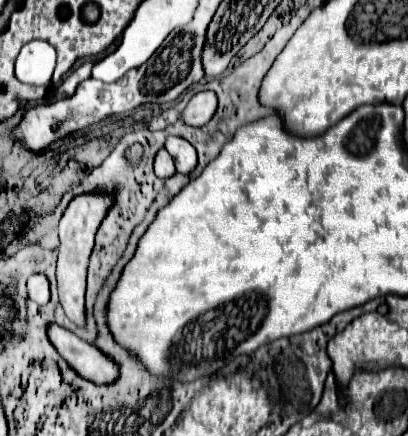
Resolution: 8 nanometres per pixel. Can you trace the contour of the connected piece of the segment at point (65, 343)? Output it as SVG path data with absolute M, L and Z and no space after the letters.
M57 324L49 326L49 338L59 354L69 362L69 366L83 378L95 384L113 384L113 380L117 380L119 364L97 346L81 340Z

